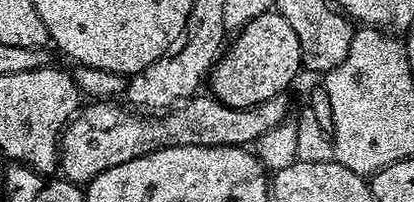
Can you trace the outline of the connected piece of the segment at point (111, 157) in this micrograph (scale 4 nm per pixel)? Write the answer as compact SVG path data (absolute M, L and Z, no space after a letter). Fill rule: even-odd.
M197 95L183 107L173 108L167 115L153 117L141 115L108 99L96 99L85 104L64 128L64 134L60 136L58 169L67 180L87 183L102 175L102 171L118 167L118 163L130 163L130 159L138 159L167 145L248 147L289 116L286 98L284 95L271 97L258 103L254 109L239 109L223 105L211 95Z

